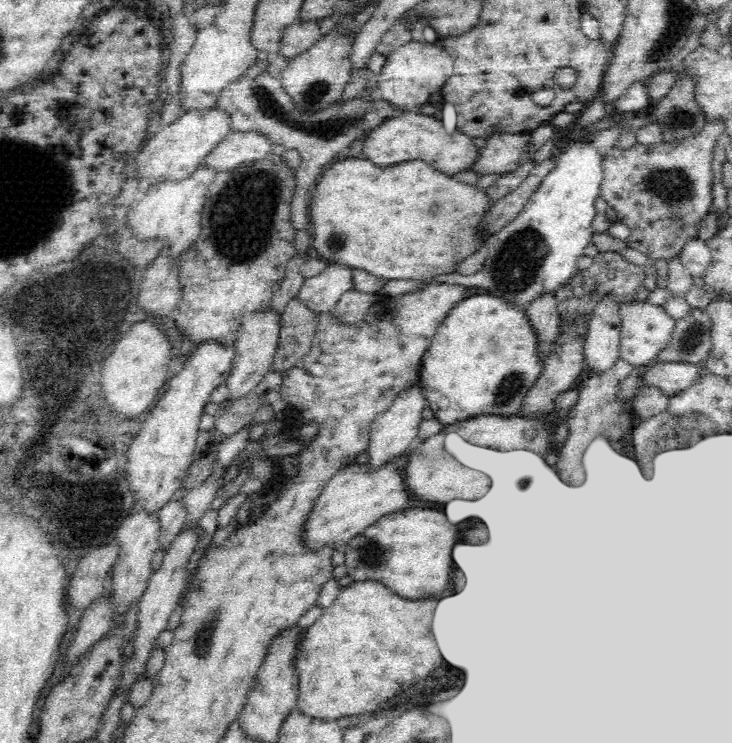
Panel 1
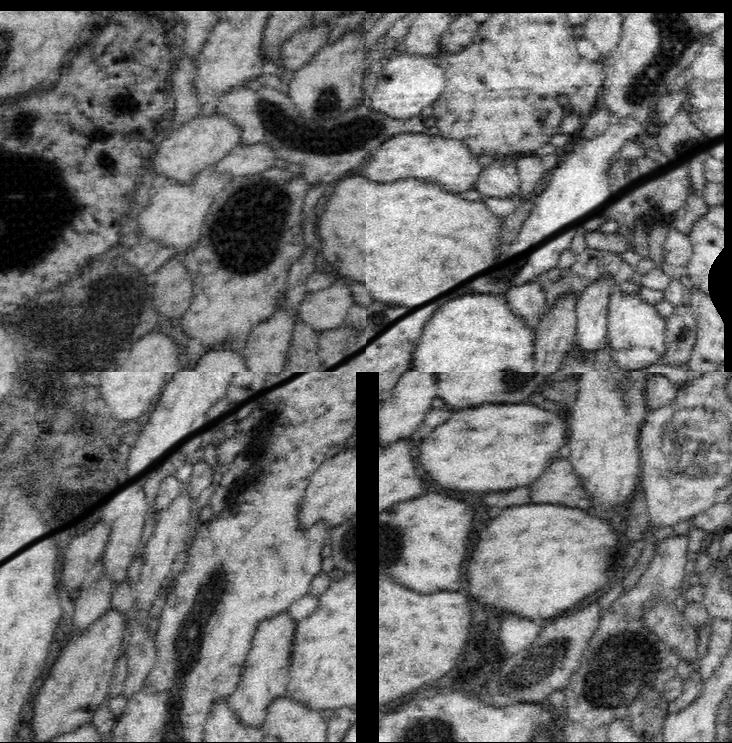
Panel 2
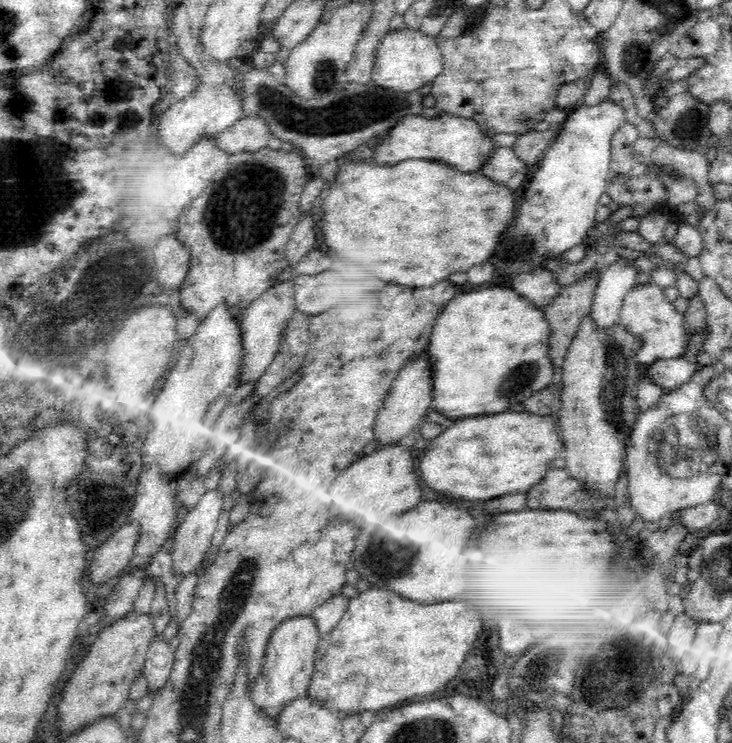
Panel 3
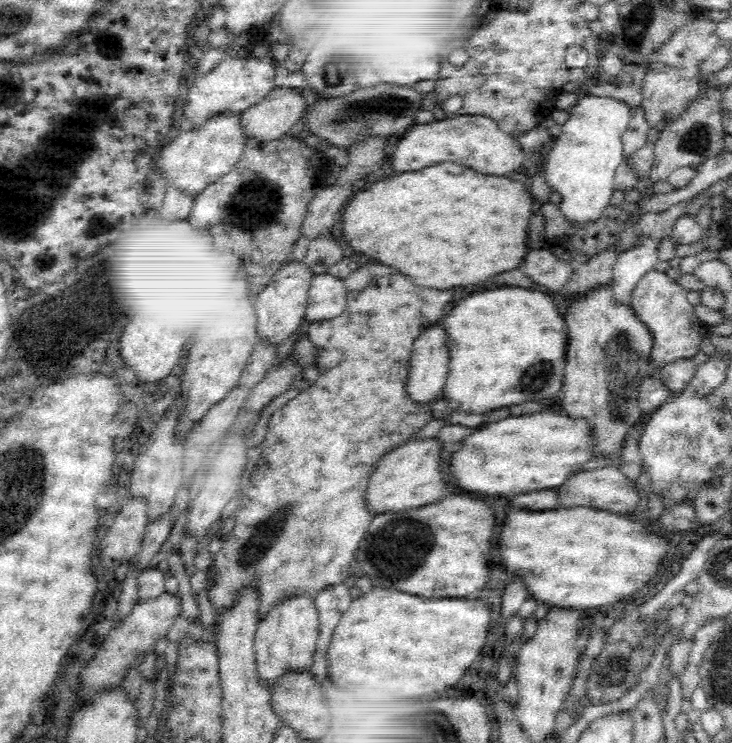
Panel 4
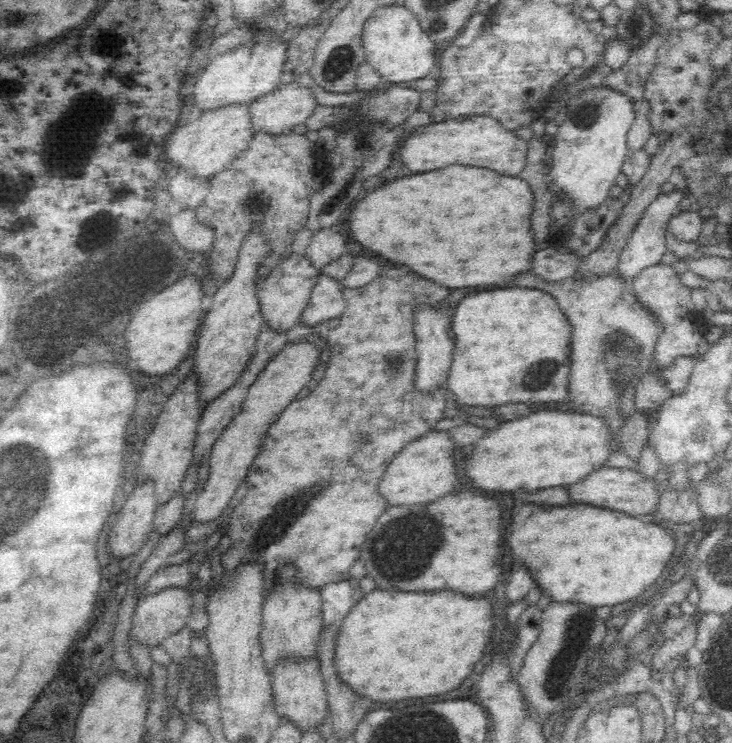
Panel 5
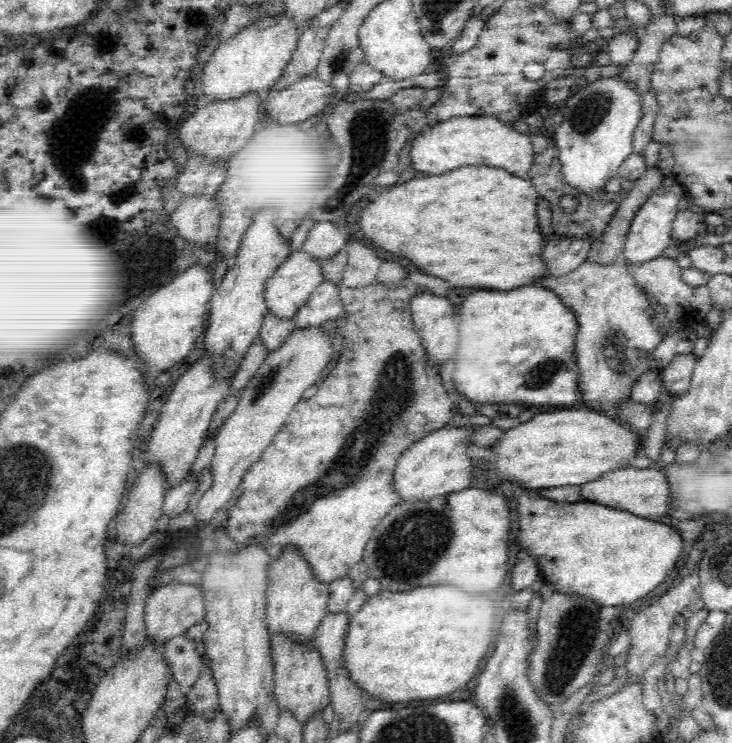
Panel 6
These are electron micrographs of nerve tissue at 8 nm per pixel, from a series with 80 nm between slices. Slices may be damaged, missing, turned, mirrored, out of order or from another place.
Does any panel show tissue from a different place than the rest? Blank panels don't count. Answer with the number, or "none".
none

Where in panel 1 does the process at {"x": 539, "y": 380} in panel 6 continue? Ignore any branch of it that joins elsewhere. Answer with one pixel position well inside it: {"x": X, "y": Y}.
{"x": 483, "y": 361}

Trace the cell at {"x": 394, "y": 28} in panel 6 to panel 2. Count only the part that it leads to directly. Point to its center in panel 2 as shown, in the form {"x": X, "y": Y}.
{"x": 405, "y": 87}

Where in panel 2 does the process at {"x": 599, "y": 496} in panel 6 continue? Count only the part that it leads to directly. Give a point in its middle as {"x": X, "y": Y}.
{"x": 558, "y": 485}

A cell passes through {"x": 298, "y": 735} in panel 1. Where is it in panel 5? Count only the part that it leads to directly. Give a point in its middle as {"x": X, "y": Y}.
{"x": 299, "y": 694}

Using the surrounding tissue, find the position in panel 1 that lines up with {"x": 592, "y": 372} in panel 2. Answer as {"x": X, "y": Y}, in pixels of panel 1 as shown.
{"x": 585, "y": 381}

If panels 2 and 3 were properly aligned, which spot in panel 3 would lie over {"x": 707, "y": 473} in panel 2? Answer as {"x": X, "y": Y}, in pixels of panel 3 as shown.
{"x": 692, "y": 476}

